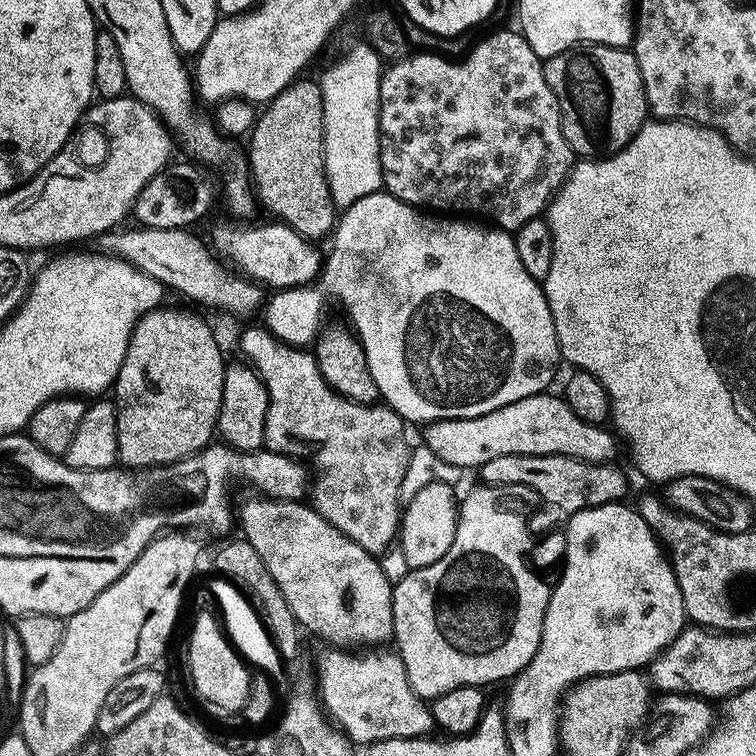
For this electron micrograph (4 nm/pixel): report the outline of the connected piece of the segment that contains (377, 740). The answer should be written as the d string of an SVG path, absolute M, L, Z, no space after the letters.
M332 650L320 656L318 695L325 713L356 746L380 744L383 740L419 740L433 735L429 705L417 696L408 681L408 671L395 651L372 652L369 656L347 656L344 650Z

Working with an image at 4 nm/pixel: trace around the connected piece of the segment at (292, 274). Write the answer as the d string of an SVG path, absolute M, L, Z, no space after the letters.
M272 222L269 228L239 228L236 224L224 224L216 232L214 248L228 264L237 264L232 266L247 279L268 290L306 288L315 285L322 276L322 256L320 260L320 252L316 249L319 247L278 222Z

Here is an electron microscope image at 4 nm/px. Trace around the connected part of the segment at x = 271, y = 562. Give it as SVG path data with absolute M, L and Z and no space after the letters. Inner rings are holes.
M256 498L244 509L239 509L238 520L244 523L243 535L250 546L258 550L262 562L266 562L266 570L278 582L286 602L290 602L290 610L294 610L296 623L305 633L313 632L324 640L333 640L333 645L344 646L348 636L352 640L361 640L364 644L372 644L394 628L392 613L393 581L386 578L380 560L362 546L358 546L350 538L340 533L329 520L325 520L315 507L304 502L286 500L269 500Z

